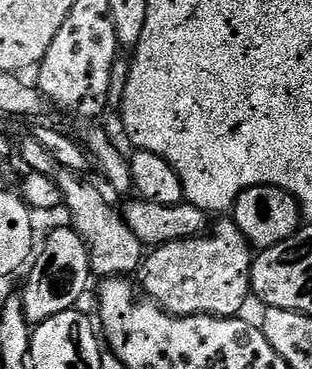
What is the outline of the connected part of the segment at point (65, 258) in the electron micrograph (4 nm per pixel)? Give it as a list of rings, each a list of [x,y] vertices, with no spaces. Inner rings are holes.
[[[65,227],[47,234],[46,241],[43,244],[41,241],[40,251],[29,265],[30,277],[26,280],[26,292],[21,293],[21,298],[22,313],[26,315],[27,324],[31,326],[37,326],[46,319],[74,309],[80,294],[92,288],[90,251],[86,249],[82,236],[73,227]]]

